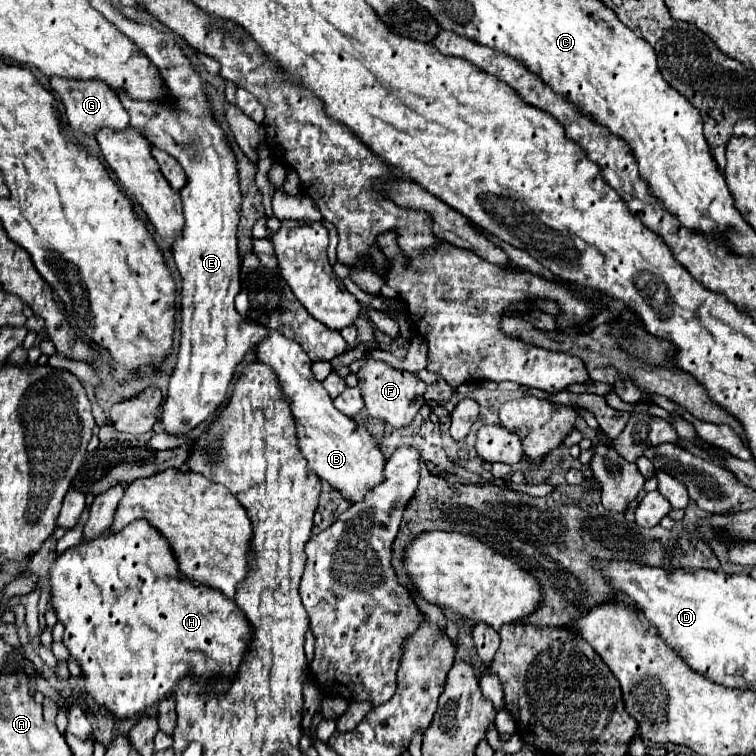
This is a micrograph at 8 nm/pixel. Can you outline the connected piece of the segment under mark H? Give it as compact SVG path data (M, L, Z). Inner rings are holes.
M135 520L133 524L129 524L129 528L121 530L121 532L105 532L95 536L93 540L85 540L73 548L67 548L65 552L57 554L49 572L49 588L51 588L51 604L53 610L57 614L57 620L65 626L65 634L63 634L63 644L67 646L69 654L79 662L83 676L85 676L85 688L87 694L105 710L109 710L115 718L133 718L137 716L143 708L161 702L167 696L173 696L177 684L185 678L193 678L193 684L197 684L199 688L211 688L215 694L225 694L231 686L231 682L235 680L239 666L245 660L245 652L249 650L249 644L253 640L253 626L249 624L249 620L245 620L245 614L237 608L237 604L229 598L223 596L221 590L197 584L193 586L193 582L177 568L177 556L173 556L173 552L169 552L169 544L165 544L165 540L161 540L161 536L157 536L157 528L149 528L149 524L145 524L145 520Z

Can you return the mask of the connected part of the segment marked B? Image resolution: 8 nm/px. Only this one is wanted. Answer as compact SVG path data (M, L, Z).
M269 330L269 336L265 336L255 346L255 352L257 362L273 368L279 388L283 392L283 400L291 404L297 428L297 442L309 468L321 480L327 480L333 488L341 490L341 494L349 502L359 502L371 488L383 482L385 468L385 458L367 428L337 412L331 396L323 388L323 384L313 376L309 356L295 340L289 340L279 332Z

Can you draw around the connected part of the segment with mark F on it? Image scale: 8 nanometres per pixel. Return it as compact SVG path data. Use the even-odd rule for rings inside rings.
M367 358L365 366L357 372L359 378L359 388L365 400L365 408L369 412L371 418L377 418L393 428L405 428L409 426L415 416L419 414L421 406L423 406L423 392L425 392L425 384L411 372L403 372L397 368L391 368L385 362Z

